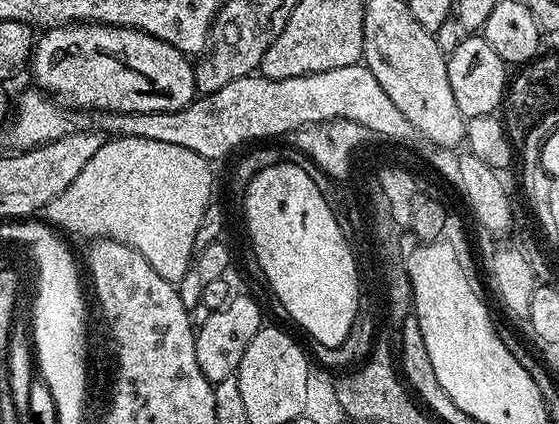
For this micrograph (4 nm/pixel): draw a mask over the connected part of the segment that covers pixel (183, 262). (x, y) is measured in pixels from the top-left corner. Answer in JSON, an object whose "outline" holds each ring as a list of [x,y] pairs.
{"outline":[[[117,136],[105,140],[71,185],[45,205],[42,215],[47,224],[62,227],[85,239],[114,239],[134,248],[146,257],[160,277],[176,285],[194,258],[196,231],[205,207],[212,201],[211,167],[209,160],[178,145],[163,144],[150,138]]]}

